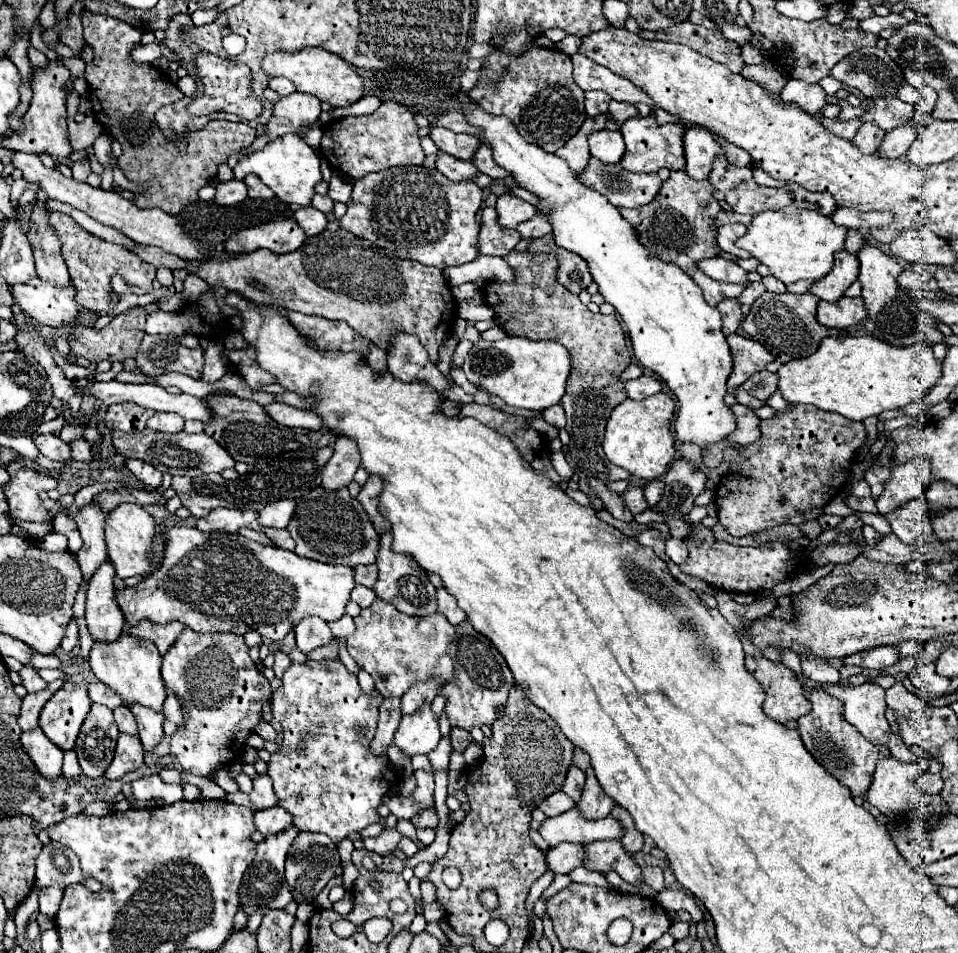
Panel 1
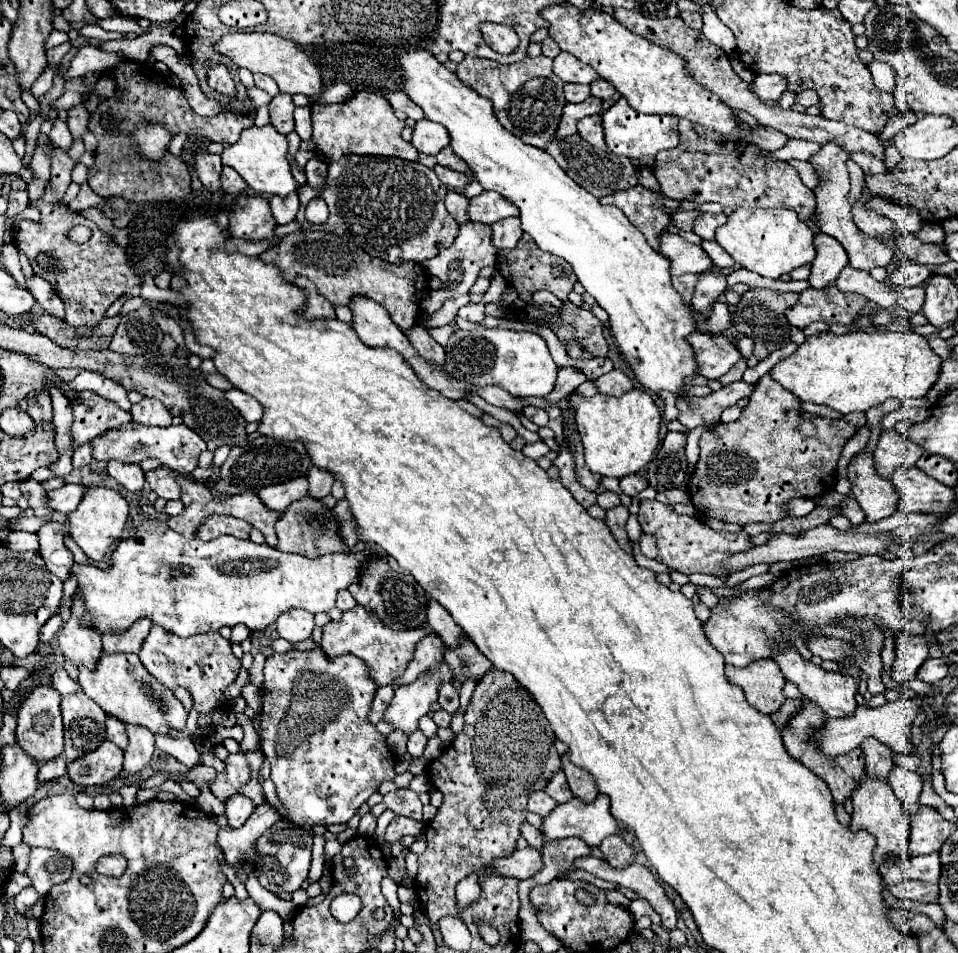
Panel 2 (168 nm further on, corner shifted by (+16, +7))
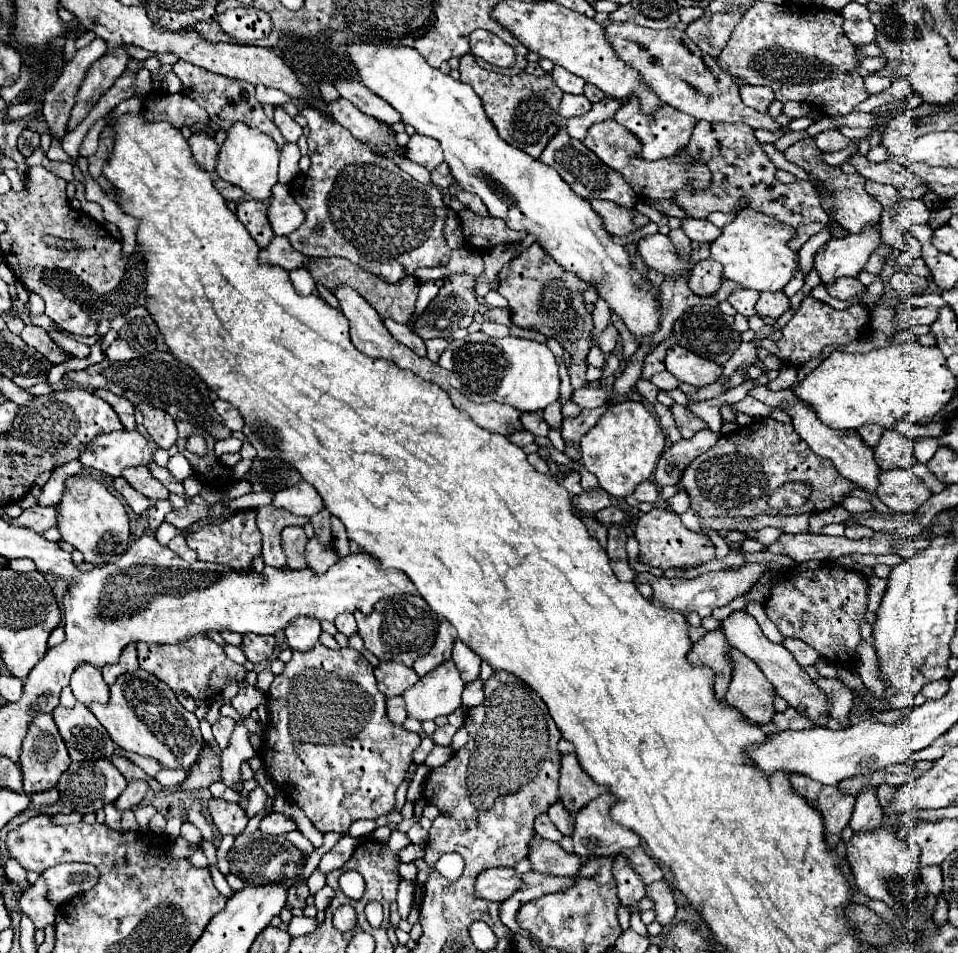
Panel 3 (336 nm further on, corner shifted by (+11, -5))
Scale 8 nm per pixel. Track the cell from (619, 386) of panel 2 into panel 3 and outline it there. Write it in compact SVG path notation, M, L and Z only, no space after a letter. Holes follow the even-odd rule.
M601 386L573 390L573 394L571 394L571 402L581 408L597 408L597 406L607 404L607 400L609 400L609 392L605 392Z

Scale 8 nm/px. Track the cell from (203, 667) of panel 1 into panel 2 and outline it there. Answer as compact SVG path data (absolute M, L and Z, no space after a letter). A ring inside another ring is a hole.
M154 626L148 634L148 638L142 644L140 660L144 668L166 688L174 690L178 686L186 688L192 694L194 708L200 716L208 716L214 710L222 706L220 696L226 692L226 688L236 680L240 662L232 654L230 640L222 638L218 632L208 634L196 634L190 638L180 638L160 626Z

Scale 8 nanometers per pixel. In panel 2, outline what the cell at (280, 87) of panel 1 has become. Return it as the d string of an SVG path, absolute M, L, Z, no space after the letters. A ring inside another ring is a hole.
M254 74L254 82L256 82L256 86L258 86L260 90L268 92L270 96L276 96L276 94L280 92L278 86L276 86L276 82L274 82L270 76L266 76L266 74Z

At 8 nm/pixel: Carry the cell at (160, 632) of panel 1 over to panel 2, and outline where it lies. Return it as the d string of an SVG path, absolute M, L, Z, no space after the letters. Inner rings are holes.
M136 620L136 624L132 624L132 628L120 632L120 636L108 636L102 634L102 646L104 652L140 652L142 642L146 640L148 632L152 628L150 620Z

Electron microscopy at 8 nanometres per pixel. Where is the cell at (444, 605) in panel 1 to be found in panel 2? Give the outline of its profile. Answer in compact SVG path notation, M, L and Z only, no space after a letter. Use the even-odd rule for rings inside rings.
M434 600L428 602L428 626L442 638L446 646L456 646L458 638L464 634L458 624L452 620L452 616Z

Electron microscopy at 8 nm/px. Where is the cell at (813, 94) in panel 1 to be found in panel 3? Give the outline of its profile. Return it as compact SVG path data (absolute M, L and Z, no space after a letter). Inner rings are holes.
M739 86L739 96L743 100L745 106L757 110L757 112L765 112L767 106L775 100L771 88L765 88L765 86Z

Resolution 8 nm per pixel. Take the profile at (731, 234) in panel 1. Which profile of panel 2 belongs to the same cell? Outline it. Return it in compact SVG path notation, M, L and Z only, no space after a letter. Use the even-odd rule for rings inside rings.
M702 214L696 222L694 222L694 234L698 234L704 240L714 242L714 232L716 228L720 228L722 224L726 224L728 216L722 214Z

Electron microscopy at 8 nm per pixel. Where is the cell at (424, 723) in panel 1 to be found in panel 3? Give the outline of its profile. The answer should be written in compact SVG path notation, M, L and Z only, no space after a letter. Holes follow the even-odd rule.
M453 660L441 664L423 676L413 688L409 688L403 698L407 704L407 714L425 722L435 720L441 714L451 714L461 704L461 692L465 682L459 676Z

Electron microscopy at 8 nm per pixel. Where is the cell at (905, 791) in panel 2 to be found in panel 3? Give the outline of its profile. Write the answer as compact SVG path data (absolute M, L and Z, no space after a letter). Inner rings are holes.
M881 784L875 792L877 800L881 806L887 806L891 800L893 800L893 792L895 792L895 786L889 786L889 784Z

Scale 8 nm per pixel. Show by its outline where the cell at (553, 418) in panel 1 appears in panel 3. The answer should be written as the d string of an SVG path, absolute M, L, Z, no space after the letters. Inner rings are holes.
M535 412L521 414L521 424L525 430L529 430L535 436L547 436L549 432L549 424L543 420L541 414L535 414Z

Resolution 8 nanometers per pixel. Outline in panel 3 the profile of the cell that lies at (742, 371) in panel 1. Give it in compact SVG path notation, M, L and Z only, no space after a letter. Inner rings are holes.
M673 344L667 348L665 370L671 372L679 382L693 386L707 386L721 376L721 368L711 360L695 356L693 352Z

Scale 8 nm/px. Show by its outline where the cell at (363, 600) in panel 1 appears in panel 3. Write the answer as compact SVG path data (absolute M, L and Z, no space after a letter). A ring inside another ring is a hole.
M341 614L337 620L335 620L335 626L341 634L345 634L347 638L353 636L353 632L357 632L357 624L355 624L355 618L353 614Z

